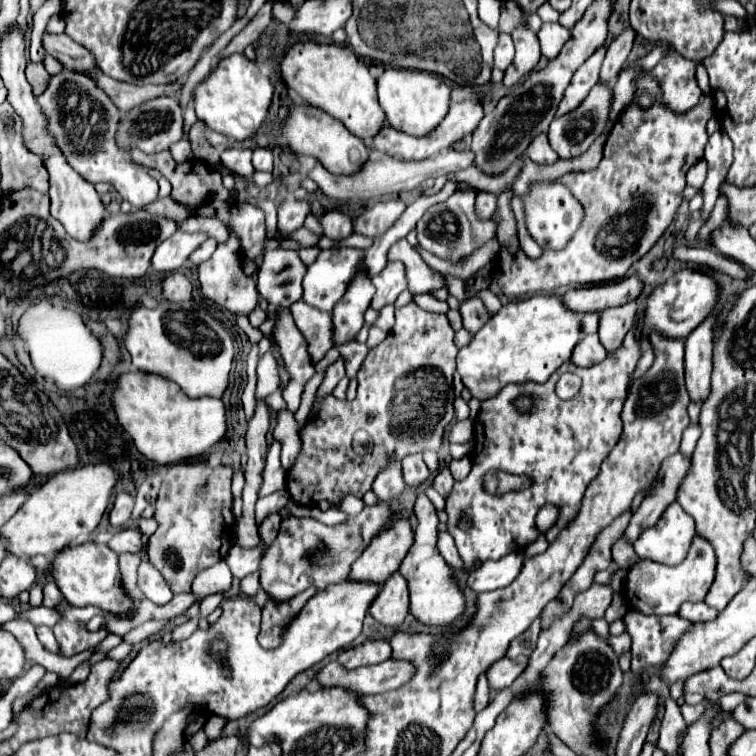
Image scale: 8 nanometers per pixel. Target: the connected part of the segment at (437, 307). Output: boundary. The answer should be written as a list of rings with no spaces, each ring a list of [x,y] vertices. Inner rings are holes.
[[[413,295],[413,301],[425,311],[433,311],[433,313],[447,313],[449,311],[447,303],[435,299],[433,295]]]

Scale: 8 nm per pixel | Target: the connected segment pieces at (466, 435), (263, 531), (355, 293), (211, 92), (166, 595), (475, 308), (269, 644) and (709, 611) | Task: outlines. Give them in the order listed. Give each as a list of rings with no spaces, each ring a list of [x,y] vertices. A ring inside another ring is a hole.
[[[463,419],[463,421],[455,421],[449,429],[449,443],[467,443],[473,439],[473,427],[471,427],[471,419]]]
[[[271,513],[267,515],[261,525],[259,525],[259,537],[265,543],[265,549],[275,541],[275,535],[279,531],[279,523],[281,523],[281,515],[279,513]]]
[[[359,273],[355,277],[345,295],[339,299],[339,303],[333,307],[331,321],[333,321],[333,345],[349,343],[355,339],[359,329],[363,327],[363,315],[371,303],[371,297],[375,293],[375,287],[369,277]]]
[[[231,55],[223,59],[219,67],[213,69],[211,75],[199,83],[195,91],[195,113],[207,123],[209,129],[225,137],[245,141],[253,137],[265,123],[273,91],[275,87],[271,79],[263,77],[253,61],[249,61],[245,55]]]
[[[143,557],[141,565],[139,565],[139,581],[137,581],[139,589],[145,593],[147,599],[151,599],[157,605],[165,605],[171,601],[173,593],[167,587],[163,575],[155,569],[155,565]]]
[[[469,299],[461,303],[461,317],[463,317],[463,327],[471,333],[477,333],[487,321],[489,321],[489,313],[483,305],[481,299]]]
[[[309,587],[307,591],[295,595],[295,599],[289,599],[287,603],[275,603],[273,599],[267,599],[263,607],[263,621],[261,621],[261,633],[259,643],[265,649],[273,649],[281,643],[281,631],[285,625],[303,609],[303,605],[309,601],[309,597],[315,595],[315,589]]]
[[[683,603],[683,607],[679,609],[679,615],[691,623],[699,623],[699,621],[715,619],[717,611],[707,603]]]

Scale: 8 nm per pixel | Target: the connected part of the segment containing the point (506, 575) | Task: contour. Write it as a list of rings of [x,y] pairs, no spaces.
[[[515,551],[511,555],[505,555],[499,561],[485,561],[479,569],[473,569],[467,577],[467,585],[475,593],[493,591],[497,587],[507,587],[521,571],[523,565],[523,553]]]

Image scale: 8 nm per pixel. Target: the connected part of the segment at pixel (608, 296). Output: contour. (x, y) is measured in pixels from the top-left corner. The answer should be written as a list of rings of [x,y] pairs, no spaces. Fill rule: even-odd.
[[[631,275],[623,281],[599,285],[599,287],[585,287],[573,289],[563,293],[563,305],[569,311],[577,313],[595,313],[609,307],[619,307],[629,301],[635,301],[643,289],[639,275]]]

